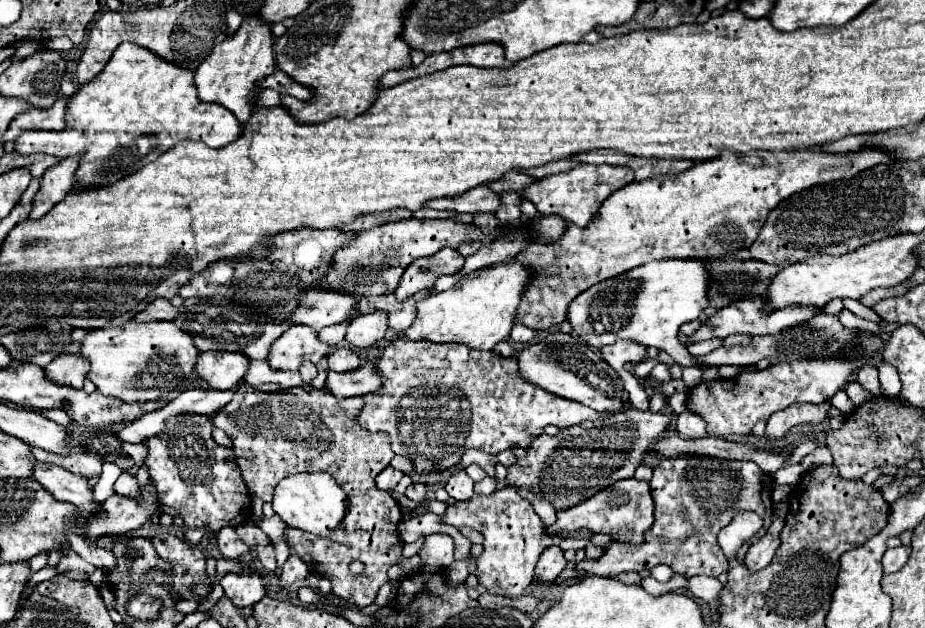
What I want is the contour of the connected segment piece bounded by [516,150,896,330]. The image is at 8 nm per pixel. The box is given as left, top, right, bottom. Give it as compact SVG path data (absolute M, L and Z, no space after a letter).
M756 150L756 152L748 152L748 154L720 154L718 158L708 158L708 160L700 160L696 162L690 170L684 170L682 174L666 174L662 178L650 178L646 182L632 182L630 186L624 186L622 190L616 190L600 208L598 216L590 222L590 226L574 226L568 224L566 234L556 242L556 244L528 244L524 248L524 252L518 254L518 262L532 268L536 272L536 278L532 280L532 284L528 286L526 294L522 296L518 314L516 314L516 322L524 324L532 330L548 330L552 326L558 326L560 322L566 320L566 308L570 306L570 302L582 294L584 290L588 290L590 286L608 280L612 276L618 276L630 268L642 266L646 262L652 260L662 260L662 258L718 258L722 254L728 254L732 250L738 248L750 248L752 242L756 240L756 236L760 234L766 216L770 214L770 210L774 210L774 206L778 206L778 202L790 198L792 194L798 194L810 186L818 186L818 184L826 184L826 182L838 182L838 180L846 180L846 178L854 178L854 174L860 174L860 170L868 170L870 166L878 166L878 164L886 164L886 162L894 162L896 158L886 158L886 154L882 154L882 150L858 150L858 154L824 154L824 152L816 152L816 150L796 150L796 152L766 152L766 150Z

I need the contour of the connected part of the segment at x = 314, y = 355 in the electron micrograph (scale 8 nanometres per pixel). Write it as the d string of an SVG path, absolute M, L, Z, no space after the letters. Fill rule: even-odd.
M306 324L290 326L270 348L268 362L278 370L296 370L302 362L310 360L318 364L332 346L318 338L318 332L310 330Z

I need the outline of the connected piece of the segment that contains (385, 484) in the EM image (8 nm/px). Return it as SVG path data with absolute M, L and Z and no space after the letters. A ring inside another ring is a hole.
M388 466L388 468L384 468L384 470L376 476L376 486L378 486L380 490L388 490L388 492L392 492L392 490L396 488L396 484L400 482L402 476L404 476L404 474L402 474L400 470Z

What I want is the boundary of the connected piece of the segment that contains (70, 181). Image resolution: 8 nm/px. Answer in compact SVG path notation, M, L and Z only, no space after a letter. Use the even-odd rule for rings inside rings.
M78 156L64 158L58 166L52 166L44 172L38 194L34 196L34 206L30 218L42 218L52 206L56 206L68 190L74 186L74 172L78 170Z

